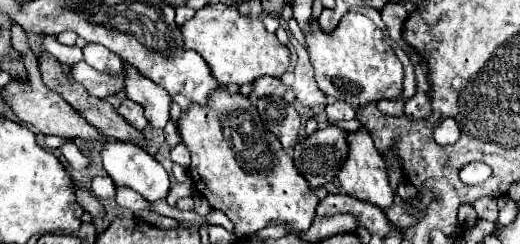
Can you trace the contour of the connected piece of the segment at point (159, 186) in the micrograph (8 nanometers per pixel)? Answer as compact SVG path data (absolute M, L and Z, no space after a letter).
M108 140L108 142L102 146L100 156L102 156L102 162L104 162L104 170L106 170L108 176L114 180L114 184L136 190L136 192L142 194L148 202L156 202L156 200L160 200L160 198L166 198L166 196L168 196L170 178L168 178L166 170L164 170L162 164L156 162L142 146L132 144L132 142Z

